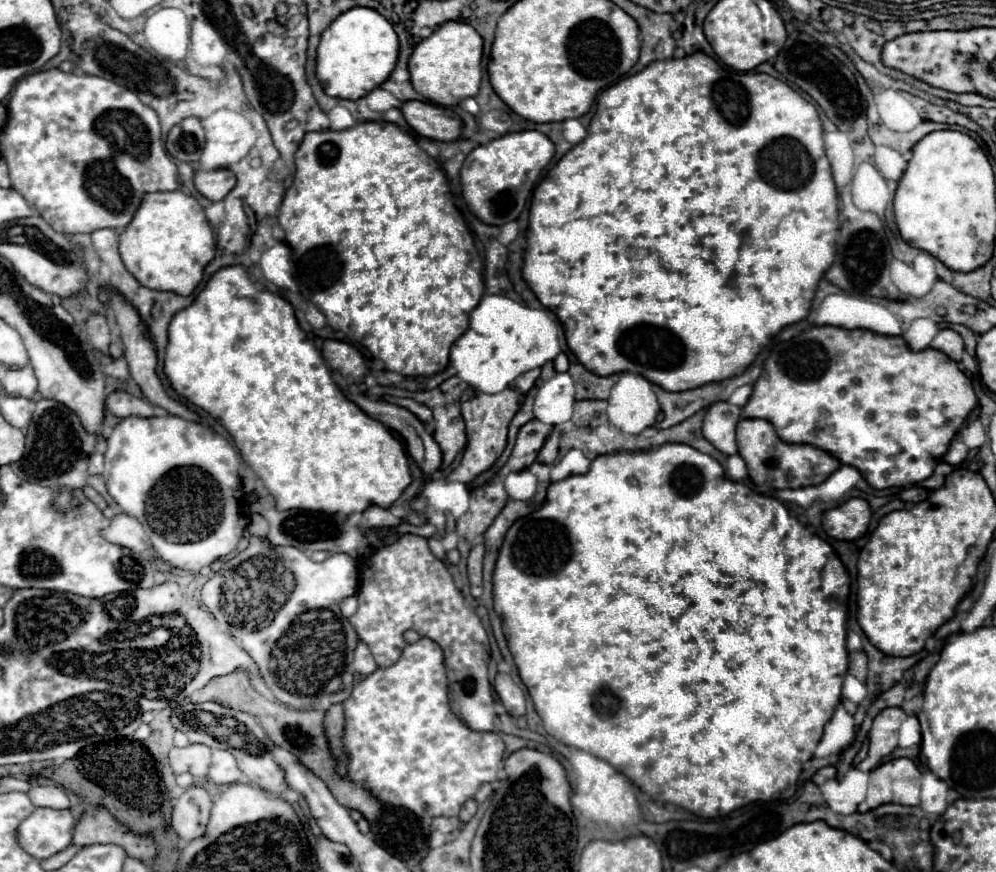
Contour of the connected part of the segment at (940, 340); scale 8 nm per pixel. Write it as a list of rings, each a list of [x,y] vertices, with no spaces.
[[[945,328],[945,330],[939,330],[939,334],[933,338],[931,342],[931,348],[937,348],[941,352],[945,352],[949,358],[953,358],[955,362],[961,362],[963,358],[963,352],[965,352],[965,344],[963,344],[963,338],[951,330],[951,328]]]

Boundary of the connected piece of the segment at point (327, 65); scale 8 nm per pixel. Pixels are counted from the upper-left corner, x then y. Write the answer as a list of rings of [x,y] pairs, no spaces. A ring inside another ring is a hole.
[[[351,8],[321,34],[317,48],[317,78],[329,96],[357,100],[391,76],[397,56],[399,38],[391,22],[373,8]]]

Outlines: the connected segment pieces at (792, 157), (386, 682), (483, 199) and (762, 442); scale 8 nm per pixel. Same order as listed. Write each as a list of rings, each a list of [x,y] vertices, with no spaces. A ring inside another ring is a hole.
[[[695,52],[691,56],[685,58],[673,58],[673,60],[661,60],[661,62],[651,62],[645,70],[613,84],[611,88],[607,88],[605,92],[599,94],[597,98],[597,112],[589,124],[589,134],[583,142],[579,142],[577,146],[573,146],[555,168],[549,170],[549,174],[539,182],[539,186],[533,192],[533,200],[531,200],[531,210],[529,210],[529,230],[527,230],[527,250],[525,250],[525,264],[523,264],[523,278],[529,284],[529,288],[535,292],[535,296],[539,298],[539,302],[549,308],[551,312],[555,312],[555,316],[559,318],[563,330],[565,330],[565,338],[567,344],[571,348],[571,352],[577,356],[577,360],[581,364],[585,364],[585,368],[589,368],[589,372],[597,374],[597,376],[611,376],[611,374],[619,374],[619,372],[635,372],[645,376],[649,382],[669,390],[669,392],[683,392],[685,388],[699,388],[701,384],[709,384],[709,382],[721,382],[725,378],[743,374],[749,364],[755,360],[755,356],[767,346],[767,342],[785,326],[801,322],[803,318],[807,318],[809,308],[811,308],[811,300],[813,300],[813,284],[817,290],[817,284],[821,280],[821,276],[829,270],[829,266],[835,260],[835,240],[837,240],[837,230],[839,230],[839,196],[837,196],[837,188],[831,176],[831,166],[829,160],[825,156],[825,148],[823,148],[823,128],[821,128],[821,120],[819,114],[815,110],[815,106],[811,102],[807,102],[799,92],[795,92],[791,86],[787,86],[785,82],[769,76],[769,74],[759,74],[759,72],[737,72],[733,68],[727,68],[719,62],[715,62],[711,56],[703,54],[703,52]]]
[[[421,638],[403,648],[401,658],[389,668],[377,668],[361,680],[345,706],[345,748],[351,754],[347,774],[353,782],[369,788],[379,800],[403,806],[417,816],[445,816],[459,814],[465,800],[473,798],[481,784],[495,782],[503,764],[505,744],[497,732],[473,732],[449,708],[447,698],[447,670],[443,650],[437,642]]]
[[[523,130],[515,134],[505,134],[489,144],[477,146],[463,162],[461,186],[463,198],[469,210],[489,226],[503,226],[519,218],[531,196],[543,168],[553,158],[553,142],[535,130]]]
[[[743,418],[737,424],[737,446],[739,456],[745,460],[749,478],[755,484],[769,484],[773,488],[803,488],[821,484],[835,472],[841,464],[827,452],[809,444],[785,444],[779,440],[773,424],[759,418]],[[801,472],[801,474],[795,474]]]

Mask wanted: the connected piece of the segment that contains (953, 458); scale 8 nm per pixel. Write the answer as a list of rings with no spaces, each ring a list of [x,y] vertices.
[[[955,436],[955,438],[953,438],[953,442],[951,442],[951,446],[949,446],[949,452],[947,452],[947,456],[945,456],[943,460],[945,460],[947,464],[959,466],[959,464],[963,464],[963,462],[967,460],[967,456],[969,456],[969,448],[965,446],[963,438]]]

